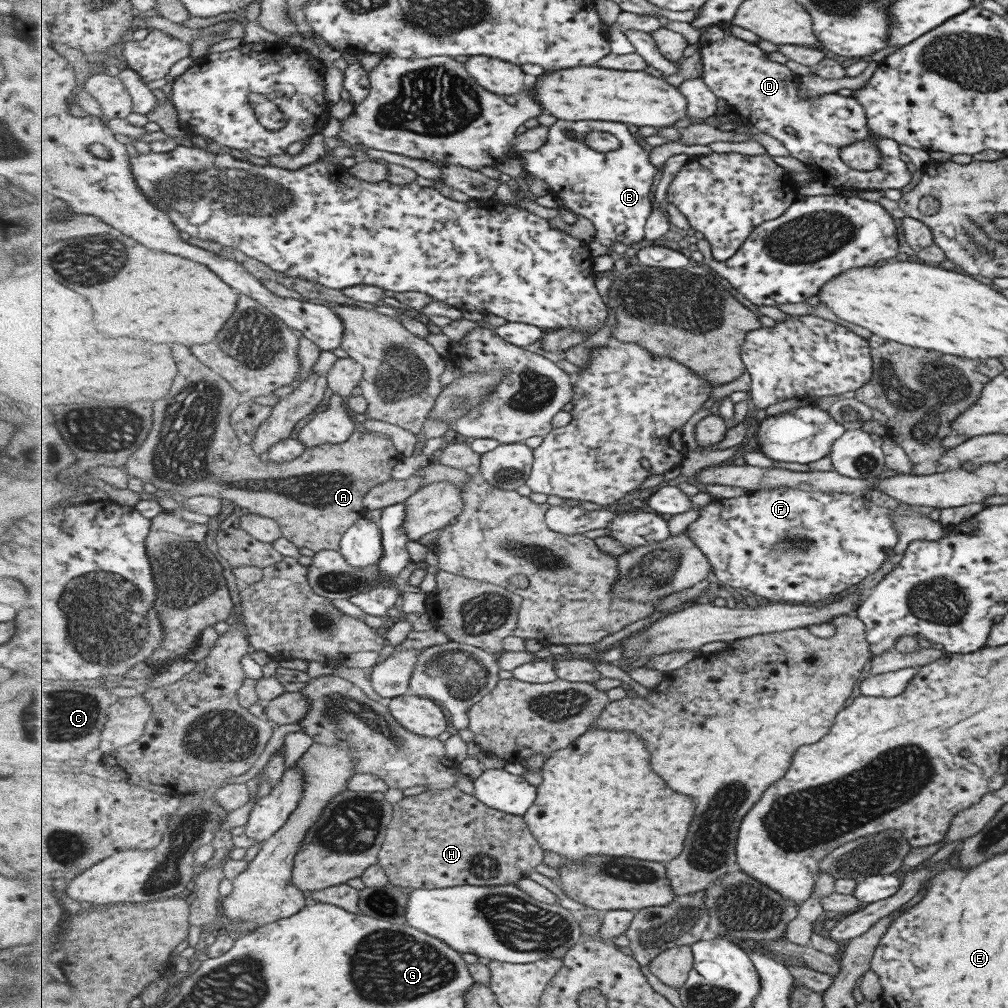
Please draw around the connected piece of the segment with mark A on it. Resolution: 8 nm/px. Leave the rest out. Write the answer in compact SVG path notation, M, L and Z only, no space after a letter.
M175 344L175 348L173 348L173 350L175 350L175 360L179 362L179 378L177 378L177 382L181 382L183 386L181 386L181 384L179 384L179 388L175 388L175 386L173 386L173 390L171 390L169 398L163 398L163 400L161 400L161 406L165 408L165 412L161 412L161 408L159 408L159 406L155 408L155 426L153 426L153 432L151 432L151 436L149 436L147 444L145 444L141 450L137 450L135 454L132 454L129 457L129 460L124 467L126 471L132 477L139 478L144 483L154 485L159 491L164 491L166 495L171 495L174 498L193 498L194 496L214 494L220 499L231 501L243 511L273 518L273 520L278 521L281 525L283 537L289 541L293 541L293 543L298 547L304 546L316 553L324 550L339 551L343 535L359 519L363 518L365 516L365 512L367 512L365 505L365 497L367 496L367 493L369 493L369 491L371 491L375 486L382 485L385 482L393 480L391 478L391 472L393 472L392 468L397 464L397 462L401 462L401 459L403 458L403 454L398 447L395 446L394 442L388 436L383 436L382 434L362 429L362 431L355 431L354 435L343 443L329 443L321 446L306 447L306 451L299 458L285 463L261 460L261 456L257 455L257 451L253 449L252 445L247 445L237 438L237 432L235 432L235 428L231 426L231 412L241 404L244 400L244 396L235 389L227 379L223 378L223 375L219 375L219 373L211 369L211 367L205 366L205 364L203 364L203 362L201 362L193 352L191 352L191 348L189 348L189 346L185 346L185 344Z

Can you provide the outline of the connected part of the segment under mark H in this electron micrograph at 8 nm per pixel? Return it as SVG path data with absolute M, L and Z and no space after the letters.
M456 787L425 790L405 797L394 804L394 818L389 824L379 863L394 885L412 889L425 887L507 886L533 874L543 862L542 843L535 838L530 826L521 816L494 810L474 794L465 794Z

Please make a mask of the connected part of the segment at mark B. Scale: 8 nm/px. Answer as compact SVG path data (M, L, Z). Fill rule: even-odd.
M558 119L551 126L549 140L541 149L535 152L523 152L518 156L521 160L521 166L525 172L523 185L529 184L532 177L544 179L552 195L561 199L565 209L576 216L586 217L596 229L595 240L605 247L612 248L615 242L623 243L626 246L638 243L646 239L646 227L649 217L655 210L652 194L654 186L659 178L660 170L649 162L647 150L637 143L637 134L631 134L627 130L627 124L623 122L609 122L605 120L580 120L566 121ZM571 131L579 135L579 140L571 140ZM591 132L609 132L613 133L622 142L621 148L611 152L599 152L587 144L587 138Z

